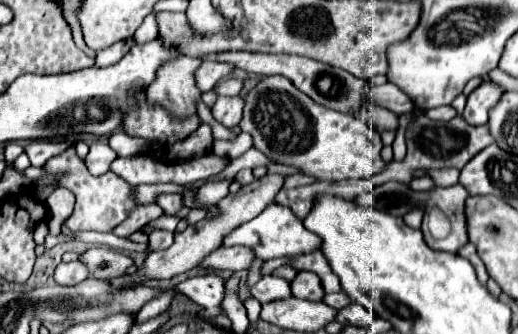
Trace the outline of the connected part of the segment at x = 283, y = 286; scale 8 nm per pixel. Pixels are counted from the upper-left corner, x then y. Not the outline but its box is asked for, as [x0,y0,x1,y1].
[249,276,291,304]

